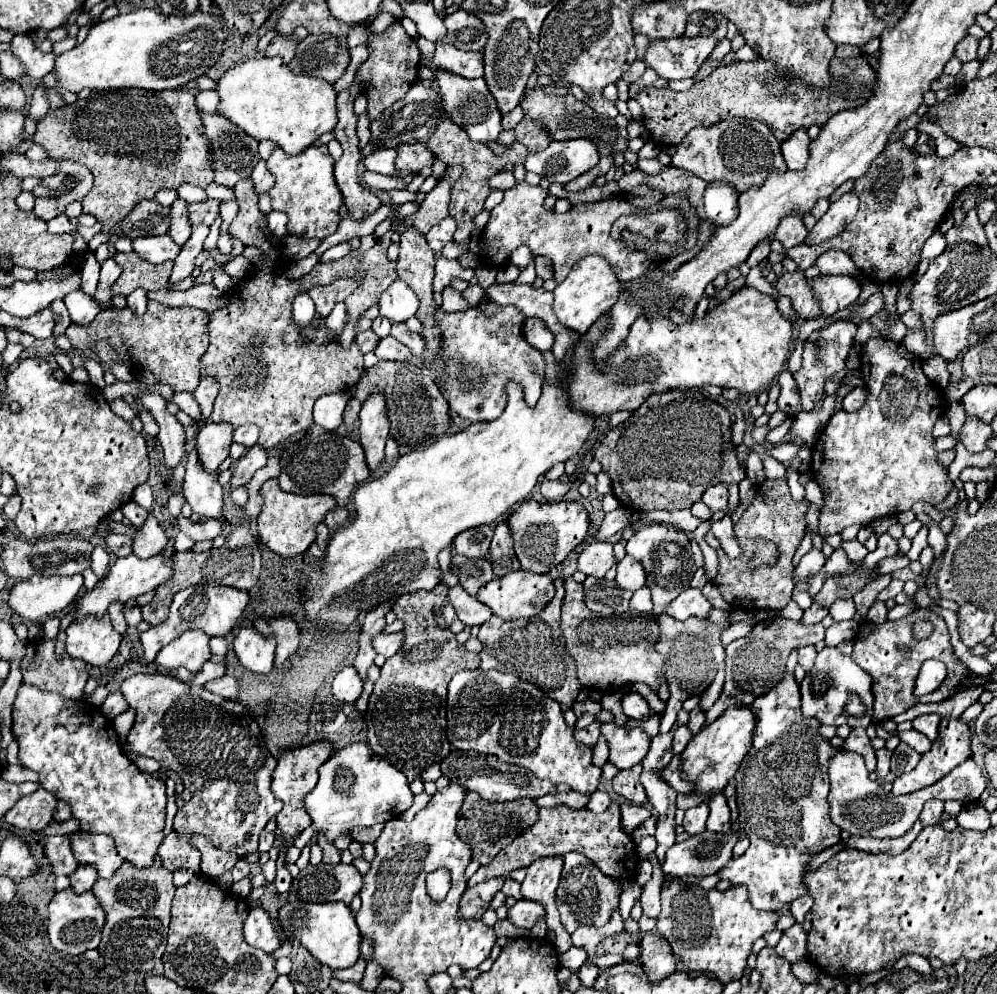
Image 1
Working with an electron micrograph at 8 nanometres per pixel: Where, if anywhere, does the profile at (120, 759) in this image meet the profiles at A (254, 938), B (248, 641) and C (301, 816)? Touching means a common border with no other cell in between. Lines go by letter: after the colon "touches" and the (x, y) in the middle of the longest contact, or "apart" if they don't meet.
A: apart
B: apart
C: apart

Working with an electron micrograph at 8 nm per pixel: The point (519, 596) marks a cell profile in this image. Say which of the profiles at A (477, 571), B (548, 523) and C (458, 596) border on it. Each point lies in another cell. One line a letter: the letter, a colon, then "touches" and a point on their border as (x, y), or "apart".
A: touches (483, 585)
B: touches (533, 572)
C: touches (484, 604)

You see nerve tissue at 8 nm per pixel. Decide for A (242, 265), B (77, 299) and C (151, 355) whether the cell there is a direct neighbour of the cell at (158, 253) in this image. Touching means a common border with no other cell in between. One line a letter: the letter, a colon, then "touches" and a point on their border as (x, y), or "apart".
A: apart
B: apart
C: apart

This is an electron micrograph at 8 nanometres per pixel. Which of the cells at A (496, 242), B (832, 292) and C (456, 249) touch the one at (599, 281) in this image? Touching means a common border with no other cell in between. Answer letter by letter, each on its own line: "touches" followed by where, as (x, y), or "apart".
A: touches (599, 256)
B: apart
C: apart

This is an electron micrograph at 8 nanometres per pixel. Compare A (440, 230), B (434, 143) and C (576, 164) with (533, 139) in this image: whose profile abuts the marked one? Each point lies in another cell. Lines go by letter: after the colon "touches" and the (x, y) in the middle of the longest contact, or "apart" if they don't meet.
A: apart
B: touches (523, 145)
C: touches (541, 150)

